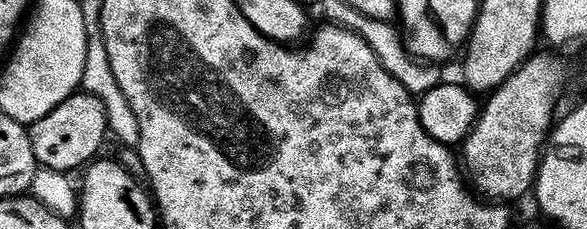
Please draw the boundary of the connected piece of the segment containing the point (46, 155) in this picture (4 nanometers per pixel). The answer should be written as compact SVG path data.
M77 90L55 104L45 116L38 117L30 126L28 137L39 167L68 174L71 168L83 169L99 153L96 151L101 151L104 132L107 130L104 103L88 92Z

